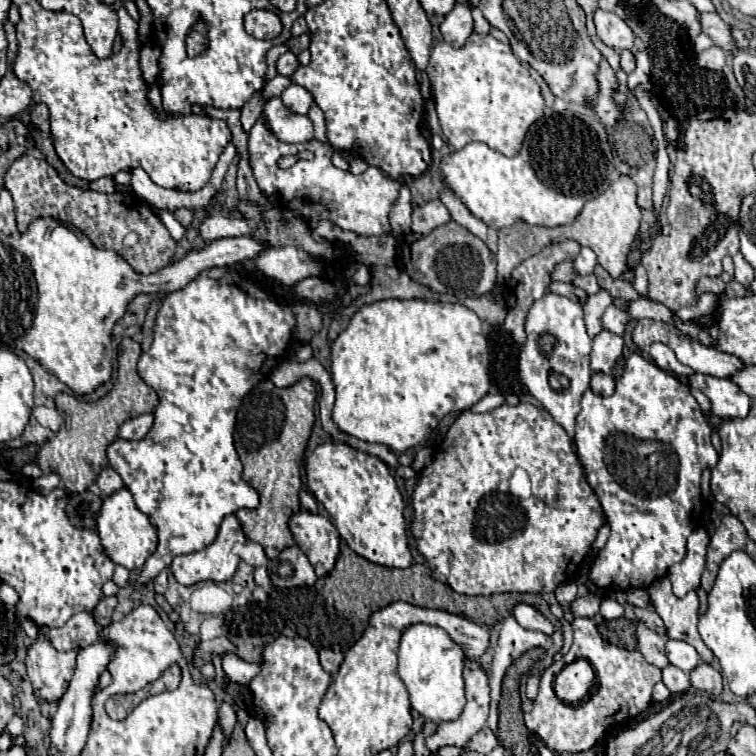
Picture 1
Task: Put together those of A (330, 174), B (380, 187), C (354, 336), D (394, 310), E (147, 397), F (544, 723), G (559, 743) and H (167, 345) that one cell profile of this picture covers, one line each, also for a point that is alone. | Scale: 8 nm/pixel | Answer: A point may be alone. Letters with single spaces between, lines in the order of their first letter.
A B
C D
E
F G
H

